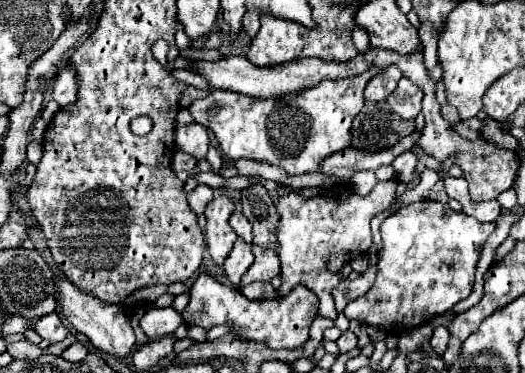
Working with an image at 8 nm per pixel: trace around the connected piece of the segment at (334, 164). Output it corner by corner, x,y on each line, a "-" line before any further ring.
411,133
407,139
401,139
399,143
395,143
395,147
389,147
387,151
355,151
355,149
343,149
337,151
335,155
329,155
323,163
323,173
329,175
337,175
341,181
347,181
353,177
353,173
363,171
363,169
377,169
383,163
389,165
393,163
393,159
405,151
411,149
411,145
417,141
419,133

